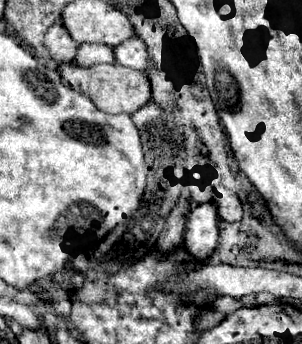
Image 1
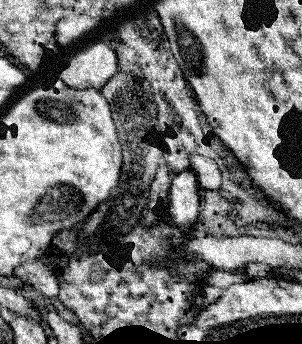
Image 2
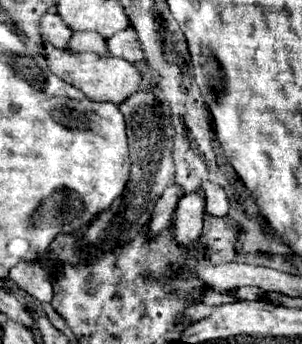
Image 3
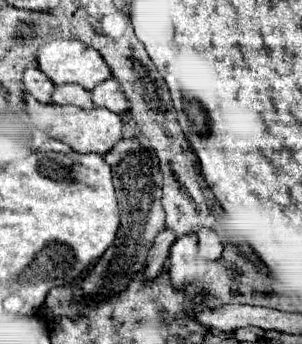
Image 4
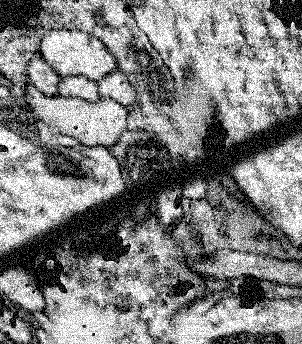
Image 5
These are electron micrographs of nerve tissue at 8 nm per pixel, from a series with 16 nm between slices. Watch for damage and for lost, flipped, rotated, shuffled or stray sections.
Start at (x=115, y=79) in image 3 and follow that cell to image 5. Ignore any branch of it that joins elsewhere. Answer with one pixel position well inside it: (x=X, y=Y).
(x=101, y=122)

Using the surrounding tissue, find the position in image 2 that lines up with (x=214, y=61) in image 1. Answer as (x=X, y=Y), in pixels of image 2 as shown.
(x=177, y=27)

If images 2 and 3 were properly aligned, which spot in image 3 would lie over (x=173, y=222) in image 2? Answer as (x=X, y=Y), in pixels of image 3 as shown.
(x=173, y=241)

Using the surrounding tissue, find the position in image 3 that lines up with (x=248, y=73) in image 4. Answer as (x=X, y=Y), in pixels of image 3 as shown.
(x=267, y=33)

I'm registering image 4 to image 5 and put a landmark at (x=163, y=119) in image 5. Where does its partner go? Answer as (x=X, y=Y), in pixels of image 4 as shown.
(x=156, y=128)

